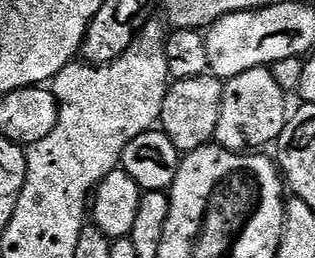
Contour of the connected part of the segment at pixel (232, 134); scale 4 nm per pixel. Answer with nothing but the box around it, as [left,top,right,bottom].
[214,67,288,153]

